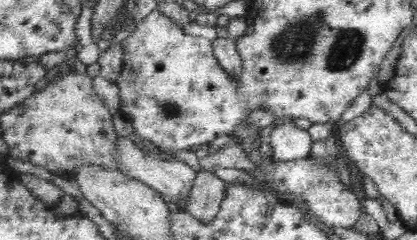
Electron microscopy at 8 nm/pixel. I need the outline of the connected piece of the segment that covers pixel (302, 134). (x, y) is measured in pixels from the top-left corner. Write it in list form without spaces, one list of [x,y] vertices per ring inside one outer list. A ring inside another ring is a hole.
[[[277,124],[271,127],[269,139],[275,161],[291,161],[310,156],[313,139],[307,129],[295,124]]]

